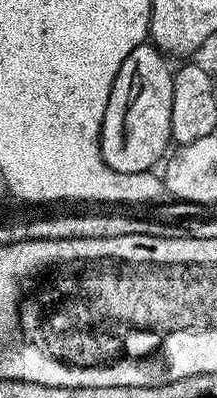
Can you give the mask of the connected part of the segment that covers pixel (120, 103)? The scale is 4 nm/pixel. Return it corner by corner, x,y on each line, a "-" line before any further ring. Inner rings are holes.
144,42
123,60
111,85
110,99
107,100
103,125
100,128
100,154
103,155
103,161
120,174
138,174
153,170
156,167
154,165
160,159
163,160
167,154
166,149
171,144
170,116
173,107
174,73
165,61
165,56
155,45

